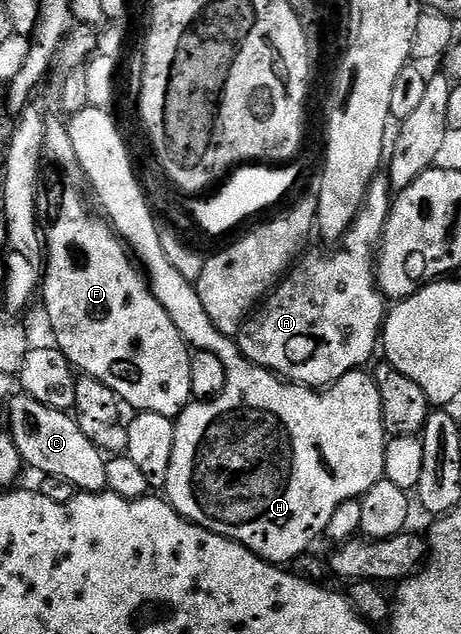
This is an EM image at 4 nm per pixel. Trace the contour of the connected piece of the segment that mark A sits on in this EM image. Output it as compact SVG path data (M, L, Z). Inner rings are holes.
M379 174L371 182L369 192L365 196L365 203L361 205L361 213L353 220L352 226L345 231L344 240L336 245L337 252L313 252L310 256L302 255L296 261L295 267L274 287L269 293L267 299L250 315L245 321L245 325L241 328L241 333L235 337L239 350L253 364L265 368L268 372L275 373L282 380L287 380L291 384L301 384L305 388L316 388L324 390L329 385L334 384L339 378L343 378L349 372L355 372L366 367L365 363L373 356L373 351L378 351L379 337L383 332L383 325L387 315L387 301L381 294L381 289L377 287L377 274L375 265L377 262L377 253L381 246L381 235L385 229L385 223L389 217L389 205L391 203L391 189L388 179L384 175Z

